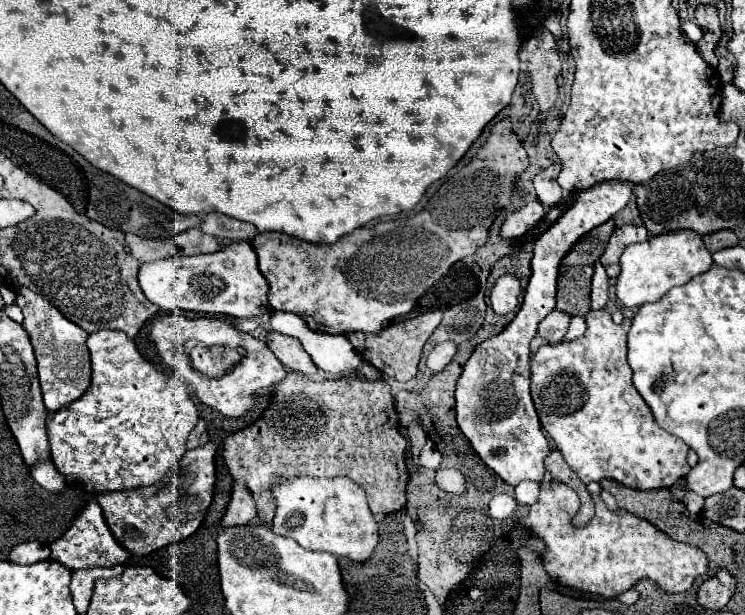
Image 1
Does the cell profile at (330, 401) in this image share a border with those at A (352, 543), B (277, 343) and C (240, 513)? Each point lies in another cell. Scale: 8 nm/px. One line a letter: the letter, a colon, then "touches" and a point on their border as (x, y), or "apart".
A: touches (323, 477)
B: touches (299, 373)
C: touches (251, 495)

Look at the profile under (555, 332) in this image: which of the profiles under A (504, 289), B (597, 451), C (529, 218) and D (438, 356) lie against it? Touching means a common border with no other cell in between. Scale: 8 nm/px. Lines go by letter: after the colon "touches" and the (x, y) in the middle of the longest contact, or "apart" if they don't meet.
A: apart
B: touches (554, 343)
C: apart
D: apart

